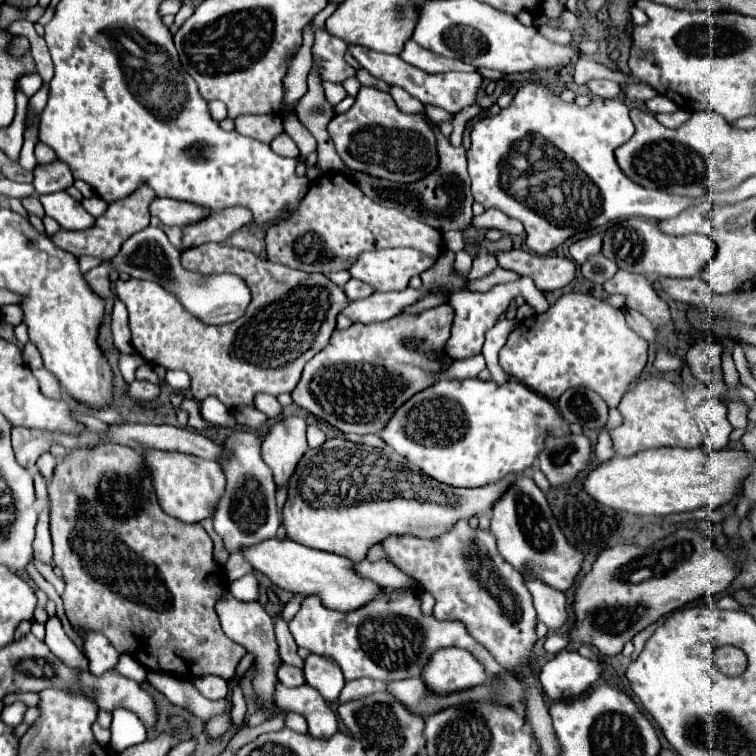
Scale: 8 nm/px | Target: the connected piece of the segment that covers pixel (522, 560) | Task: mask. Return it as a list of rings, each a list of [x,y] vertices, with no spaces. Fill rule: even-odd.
[[[525,472],[517,476],[509,484],[507,492],[503,492],[503,496],[497,500],[497,504],[493,504],[491,532],[497,538],[501,556],[517,570],[527,570],[561,592],[571,588],[573,578],[581,568],[581,552],[567,544],[557,520],[549,510],[545,494]]]

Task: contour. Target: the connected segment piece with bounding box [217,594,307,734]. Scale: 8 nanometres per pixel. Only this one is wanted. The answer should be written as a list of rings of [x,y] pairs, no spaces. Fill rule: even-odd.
[[[231,594],[223,596],[217,602],[217,614],[221,618],[221,626],[223,626],[225,634],[231,640],[235,640],[237,644],[243,644],[245,650],[253,654],[251,686],[253,686],[253,694],[255,694],[255,698],[259,702],[259,710],[271,712],[271,718],[285,714],[285,726],[291,728],[291,730],[295,730],[295,732],[305,734],[307,732],[305,718],[301,714],[295,714],[295,712],[279,708],[277,702],[275,702],[275,692],[277,692],[277,684],[279,684],[279,680],[277,680],[277,668],[283,664],[283,660],[279,656],[279,644],[277,644],[275,632],[273,632],[273,618],[265,612],[265,608],[259,602],[241,602],[241,600],[235,600]]]

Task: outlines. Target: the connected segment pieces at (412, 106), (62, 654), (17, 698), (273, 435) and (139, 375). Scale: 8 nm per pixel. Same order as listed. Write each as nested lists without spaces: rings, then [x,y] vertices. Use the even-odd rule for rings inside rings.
[[[391,86],[389,94],[395,98],[397,106],[399,106],[403,112],[421,112],[421,114],[423,114],[423,104],[421,104],[417,98],[411,98],[403,88]]]
[[[53,616],[53,618],[47,620],[45,630],[44,642],[55,656],[72,668],[89,669],[87,658],[85,658],[83,652],[77,648],[77,644],[65,634],[65,630],[63,630],[63,626],[61,626],[61,622],[59,622],[57,616]]]
[[[27,692],[27,694],[9,694],[9,696],[3,698],[3,704],[5,704],[5,706],[9,706],[9,704],[13,704],[13,702],[23,702],[23,704],[27,704],[27,706],[37,706],[39,696],[33,694],[33,692]]]
[[[285,416],[275,422],[263,436],[263,460],[273,470],[277,486],[289,482],[299,458],[307,450],[305,420],[299,416]]]
[[[143,364],[143,366],[139,366],[139,368],[135,370],[135,380],[147,380],[147,382],[153,382],[153,384],[159,382],[157,374],[153,372],[153,368],[151,368],[149,364]]]

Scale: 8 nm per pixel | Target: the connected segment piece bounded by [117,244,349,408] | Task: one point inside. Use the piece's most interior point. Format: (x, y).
(235, 361)

